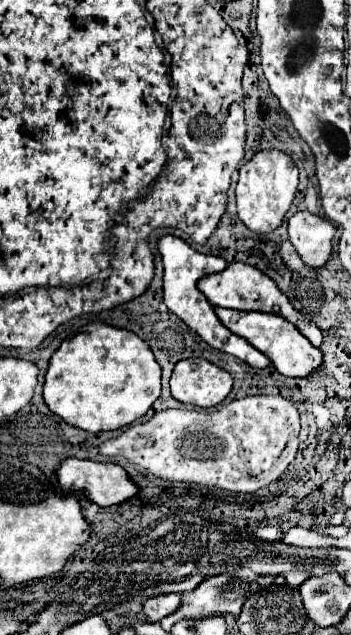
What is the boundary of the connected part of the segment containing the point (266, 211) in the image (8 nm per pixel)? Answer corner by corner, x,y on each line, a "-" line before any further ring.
261,150
257,152
241,170
237,182
237,212
241,222
253,232
271,232
279,228
285,212
289,210
295,192
297,192
299,172
291,156
279,150

